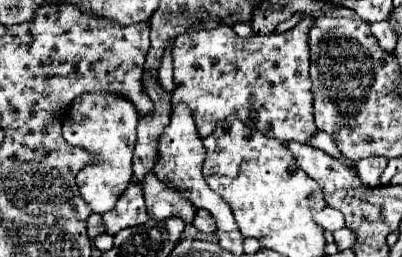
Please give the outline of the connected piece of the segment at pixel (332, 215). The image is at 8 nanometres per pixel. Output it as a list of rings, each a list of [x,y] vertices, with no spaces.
[[[324,208],[324,210],[316,212],[316,214],[314,214],[314,222],[316,222],[318,226],[322,226],[324,230],[330,230],[330,232],[336,232],[336,230],[344,228],[344,218],[342,218],[342,214],[340,214],[338,210],[334,210],[334,208]]]

